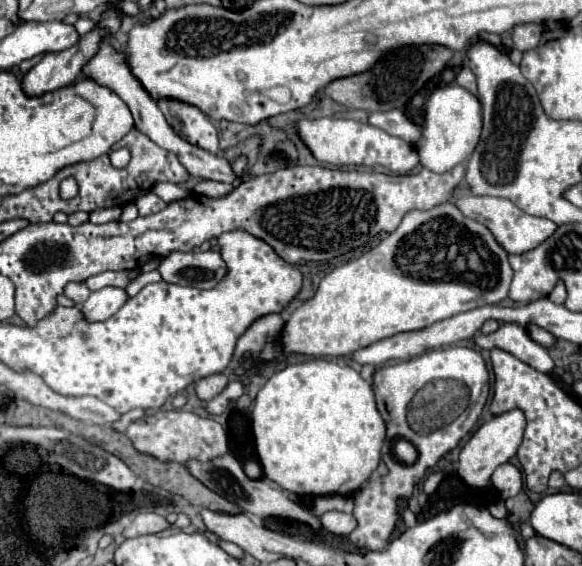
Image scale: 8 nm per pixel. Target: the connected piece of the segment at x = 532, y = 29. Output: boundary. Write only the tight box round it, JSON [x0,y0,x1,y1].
[513,23,543,51]

